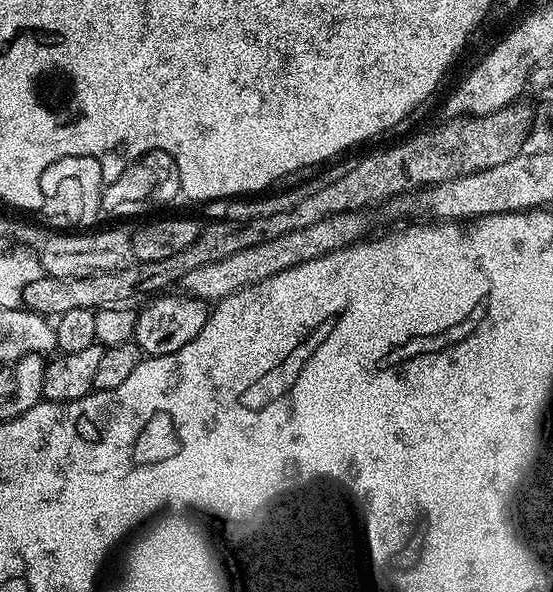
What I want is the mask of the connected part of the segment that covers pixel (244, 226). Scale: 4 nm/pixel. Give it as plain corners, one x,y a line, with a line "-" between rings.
516,102
484,116
453,116
444,119
444,124
428,132
419,132
392,148
371,152
364,160
357,161
348,172
321,185
316,192
301,197
292,208
284,212
271,212
256,220
215,220
212,224
204,223
193,246
185,246
185,250
169,258
161,258
161,262
136,262
125,266
125,270
98,272
85,278
58,280
44,274
25,288
22,307
48,318
57,318
69,310
117,308
135,302
131,300
139,300
142,296
151,298
174,289
179,280
189,274
189,270
197,270
197,266
206,266
208,262
221,262
221,258
229,258
229,254
237,254
237,250
261,246
261,242
281,238
281,234
289,234
291,230
305,230
307,226
313,226
313,222
321,222
333,214
367,210
370,204
382,205
402,192
449,182
477,170
487,170
489,166
501,166
501,162
509,162
509,158
517,158
524,151
526,144
523,143
531,132
535,116
530,106
523,103

